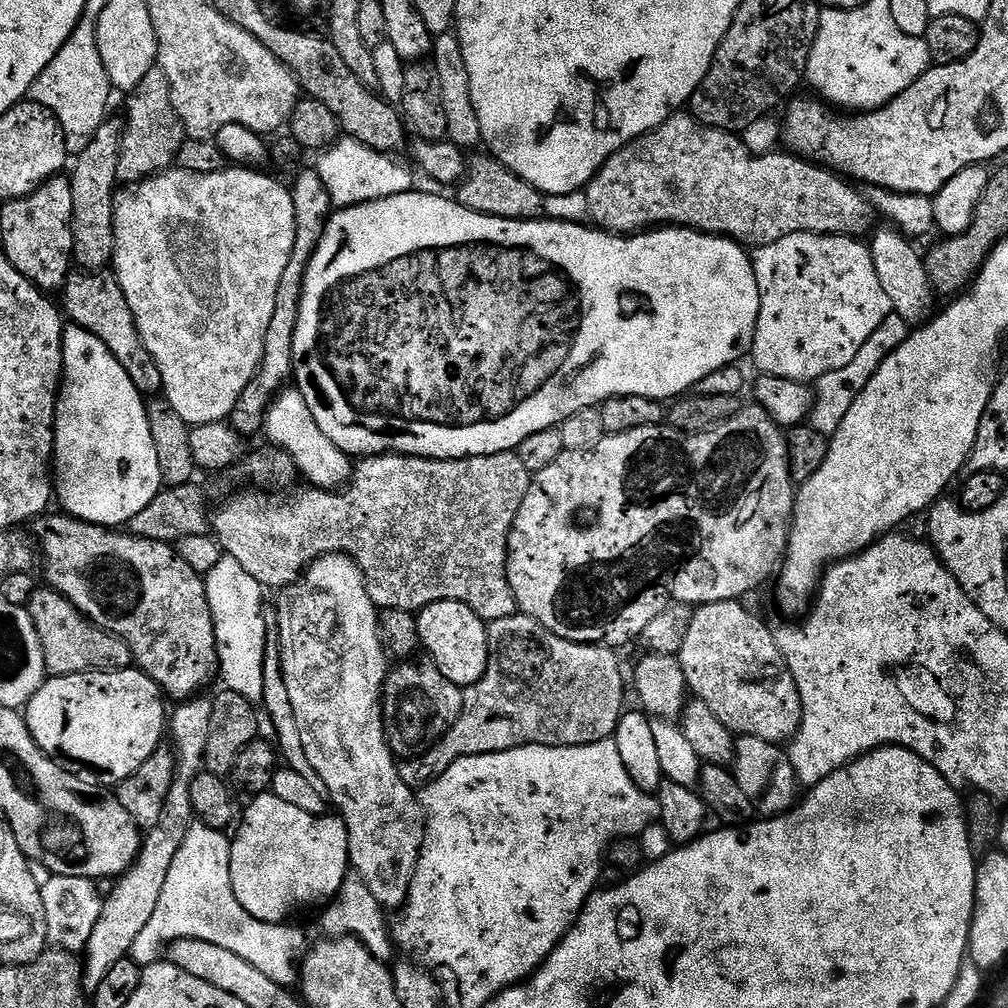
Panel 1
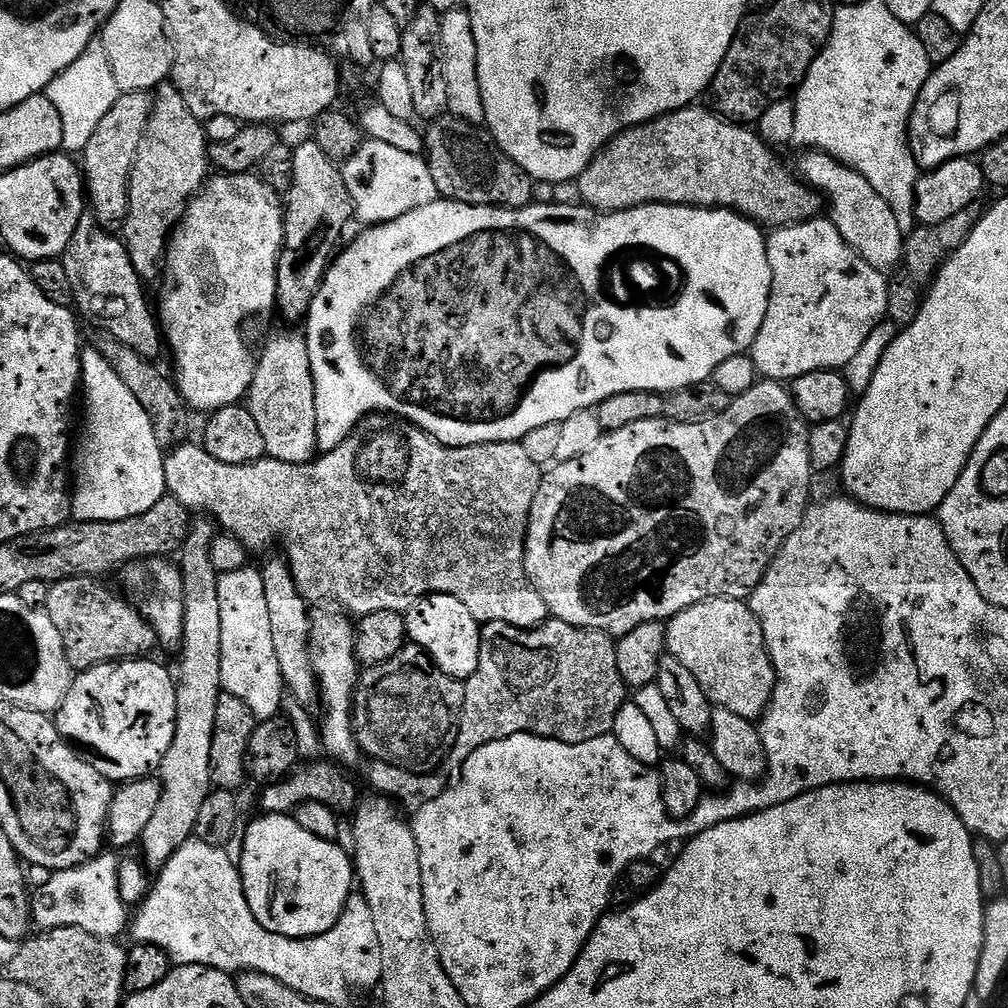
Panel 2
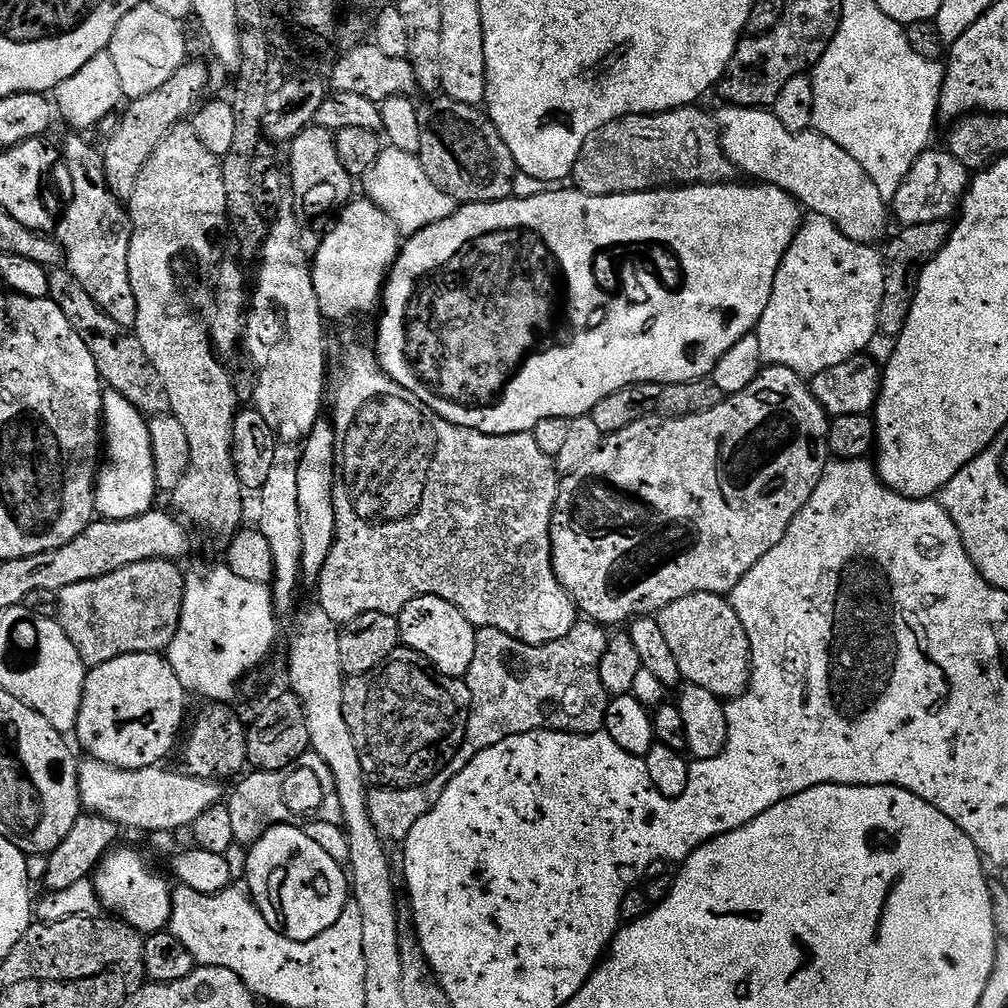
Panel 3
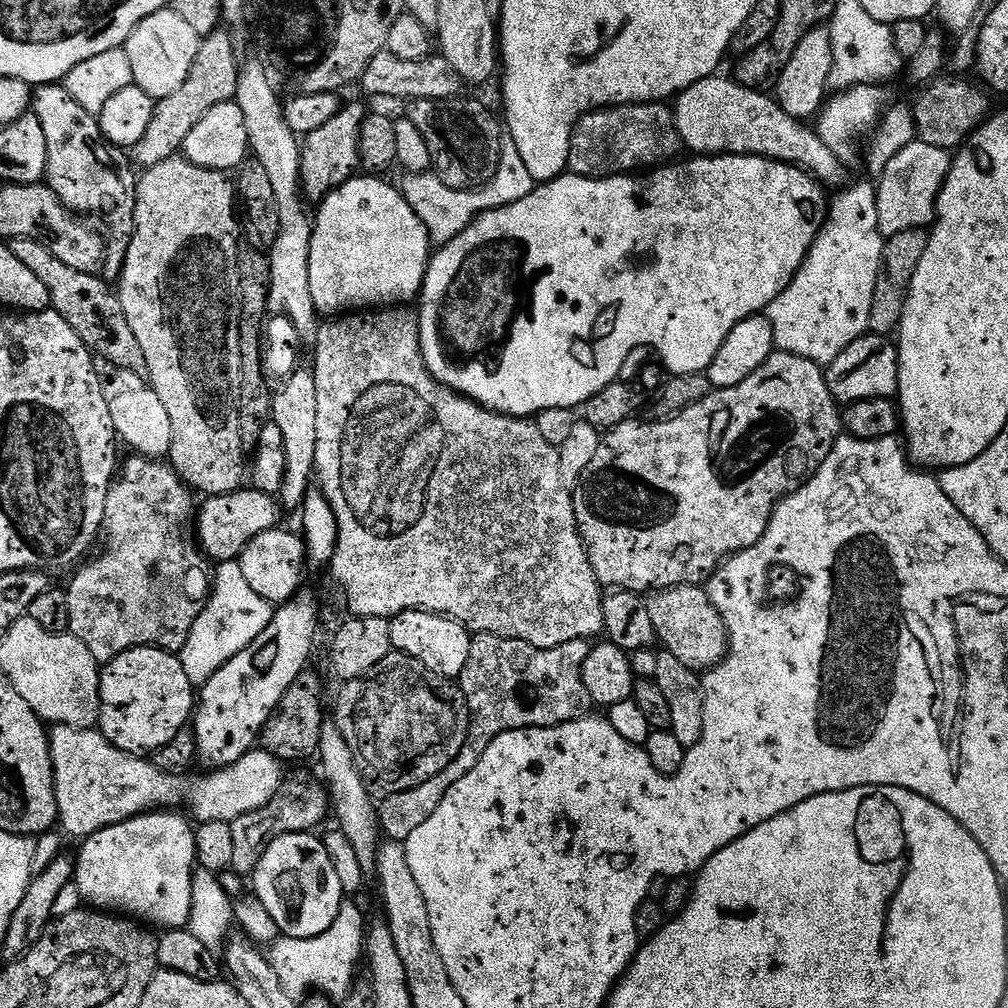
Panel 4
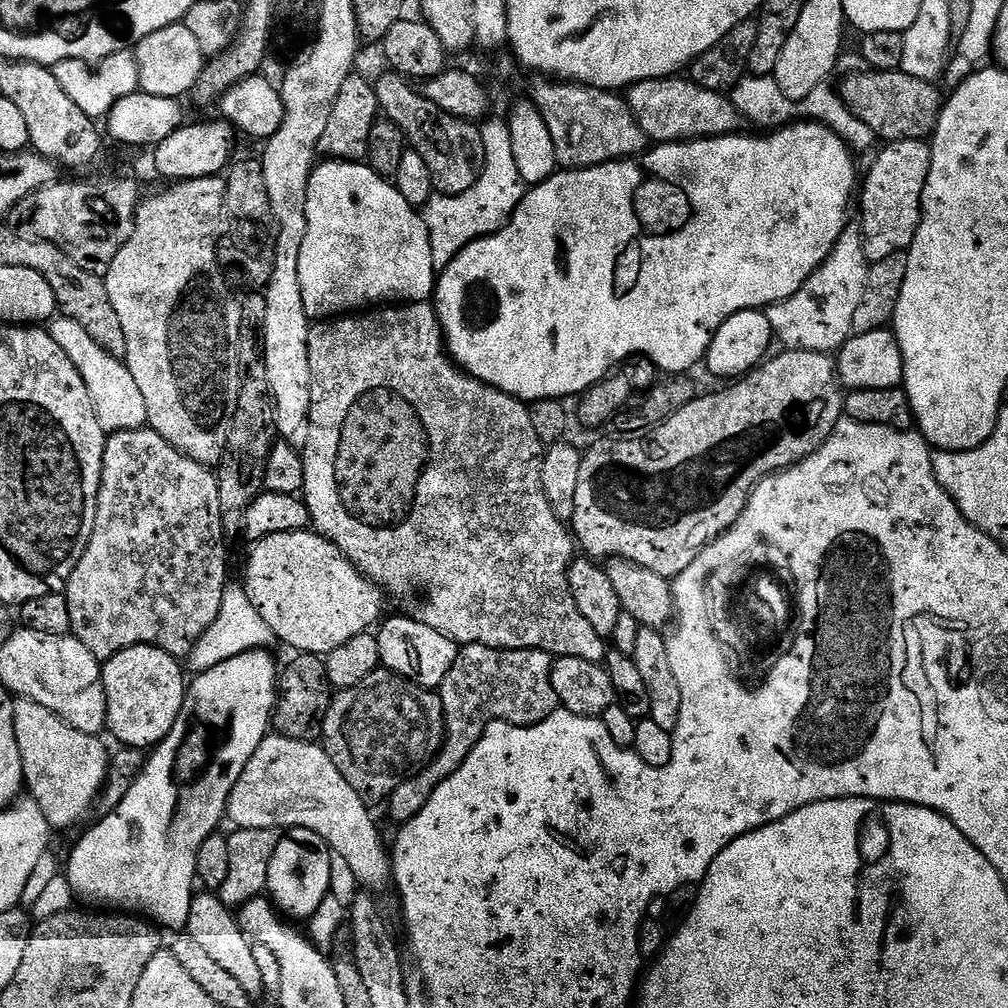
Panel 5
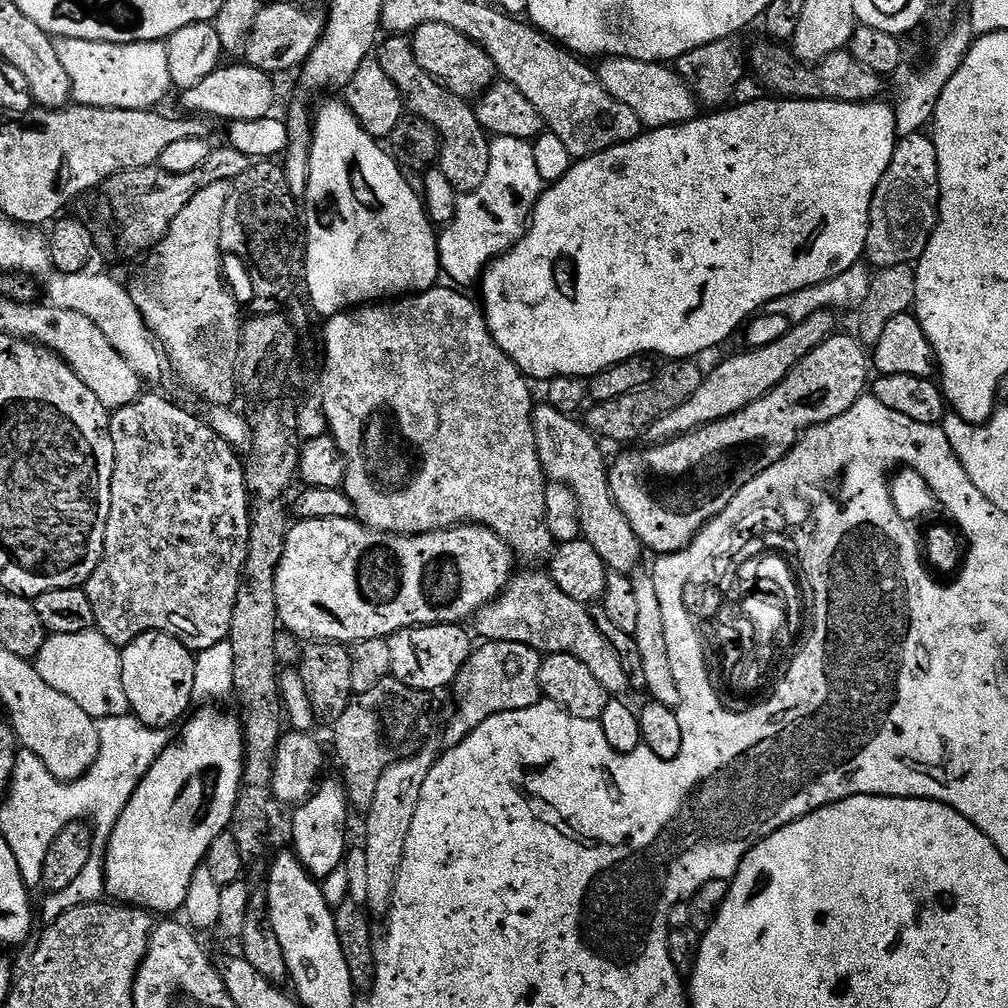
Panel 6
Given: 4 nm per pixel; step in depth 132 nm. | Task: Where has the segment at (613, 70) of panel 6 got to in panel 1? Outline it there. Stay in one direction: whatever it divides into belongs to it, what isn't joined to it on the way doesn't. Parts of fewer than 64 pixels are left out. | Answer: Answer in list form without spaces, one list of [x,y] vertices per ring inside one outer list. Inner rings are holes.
[[[885,227],[880,233],[877,231],[870,240],[874,270],[878,270],[878,282],[882,282],[882,290],[886,290],[890,298],[893,313],[908,321],[909,325],[916,326],[927,321],[934,312],[932,309],[934,293],[924,265],[924,256],[916,253],[917,245],[909,237],[891,227]]]

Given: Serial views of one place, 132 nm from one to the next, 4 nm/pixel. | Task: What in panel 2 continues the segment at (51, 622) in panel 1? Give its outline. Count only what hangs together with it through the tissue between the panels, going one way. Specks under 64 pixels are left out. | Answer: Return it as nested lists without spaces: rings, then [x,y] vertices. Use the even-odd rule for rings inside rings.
[[[71,576],[69,580],[58,580],[48,590],[46,611],[50,622],[58,626],[62,634],[62,646],[70,662],[73,673],[79,674],[94,666],[114,664],[121,660],[138,660],[149,655],[151,648],[157,647],[156,635],[152,627],[144,621],[139,610],[133,606],[119,591],[111,592],[104,585],[105,581],[90,576]]]

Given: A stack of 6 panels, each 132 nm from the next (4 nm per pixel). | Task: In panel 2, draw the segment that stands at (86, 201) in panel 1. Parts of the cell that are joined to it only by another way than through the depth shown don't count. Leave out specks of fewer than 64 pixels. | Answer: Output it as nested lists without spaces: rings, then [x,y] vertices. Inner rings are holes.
[[[147,91],[121,92],[84,147],[82,171],[86,200],[91,215],[103,228],[123,229],[124,219],[128,217],[128,183],[138,146],[142,146],[142,134],[146,134],[146,122],[150,122],[152,101],[153,97]]]

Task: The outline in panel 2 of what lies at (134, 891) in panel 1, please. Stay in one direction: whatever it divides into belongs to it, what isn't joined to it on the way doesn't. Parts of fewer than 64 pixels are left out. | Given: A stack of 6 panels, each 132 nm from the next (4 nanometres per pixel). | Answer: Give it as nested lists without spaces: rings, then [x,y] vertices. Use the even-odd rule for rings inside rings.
[[[200,518],[191,525],[184,545],[178,553],[178,567],[182,574],[182,590],[184,591],[184,641],[180,643],[178,655],[180,665],[174,668],[176,681],[176,725],[174,726],[174,742],[170,742],[170,750],[166,750],[166,758],[162,758],[158,769],[160,781],[160,801],[158,810],[154,810],[154,818],[146,825],[140,836],[138,848],[144,851],[142,863],[149,873],[158,874],[170,862],[170,858],[187,840],[193,839],[198,822],[198,810],[202,810],[202,802],[206,802],[209,792],[213,791],[211,780],[210,750],[214,739],[214,724],[217,717],[219,696],[222,693],[222,609],[218,603],[218,582],[221,573],[214,570],[214,562],[210,562],[210,546],[218,535],[218,528],[211,519]]]

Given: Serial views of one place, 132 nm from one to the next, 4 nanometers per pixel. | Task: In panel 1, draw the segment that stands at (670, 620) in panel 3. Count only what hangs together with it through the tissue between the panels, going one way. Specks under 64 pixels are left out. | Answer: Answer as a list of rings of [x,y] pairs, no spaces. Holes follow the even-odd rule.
[[[737,600],[699,605],[694,611],[689,633],[678,654],[683,676],[691,693],[710,708],[718,720],[736,736],[748,736],[783,745],[791,741],[803,721],[803,706],[798,686],[779,652],[776,633]]]

